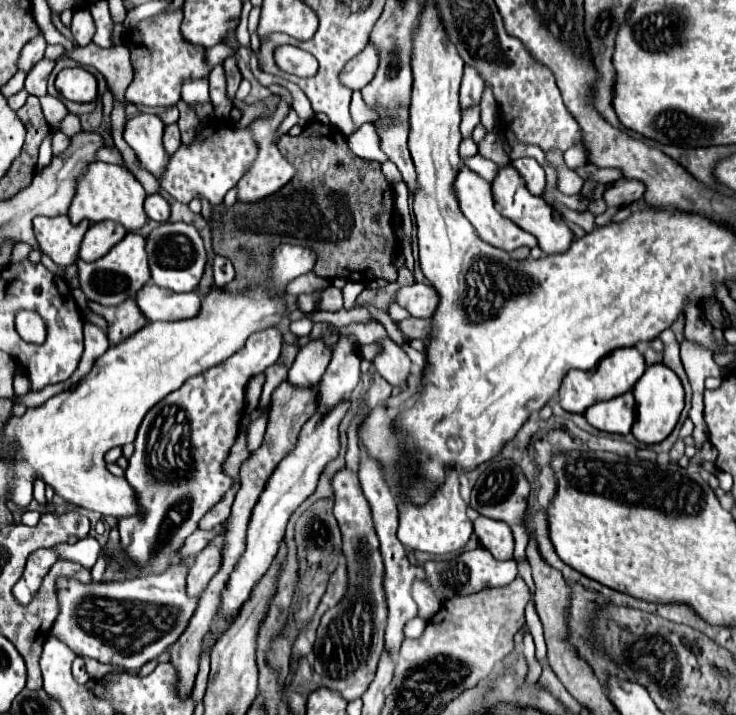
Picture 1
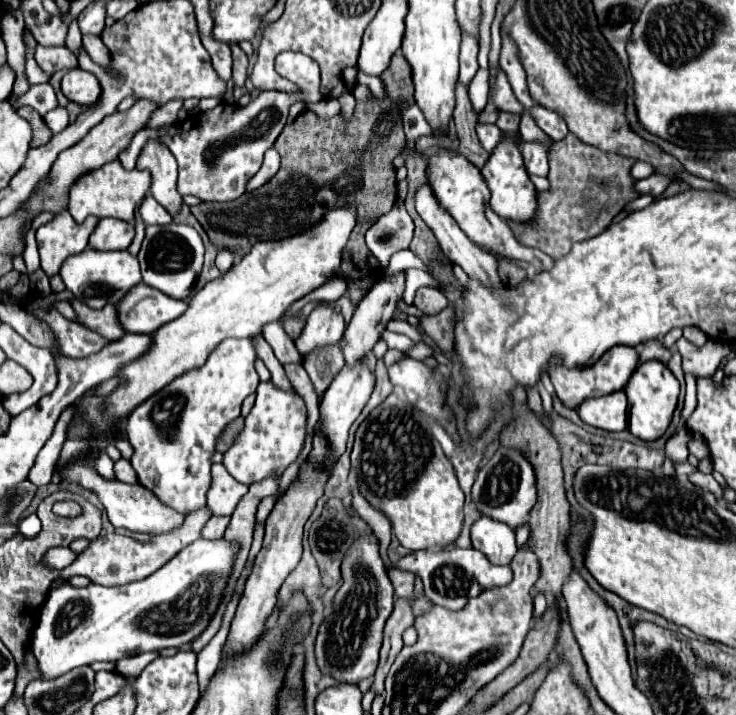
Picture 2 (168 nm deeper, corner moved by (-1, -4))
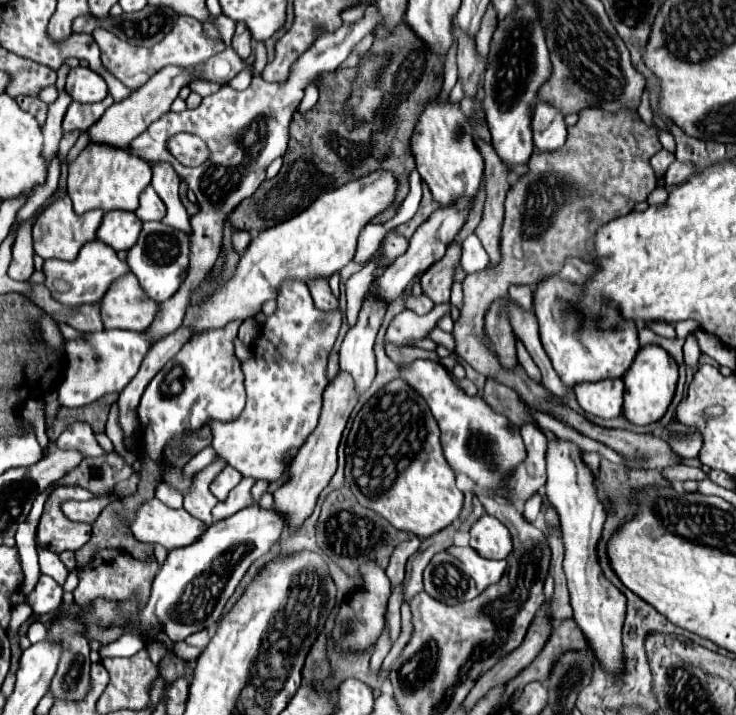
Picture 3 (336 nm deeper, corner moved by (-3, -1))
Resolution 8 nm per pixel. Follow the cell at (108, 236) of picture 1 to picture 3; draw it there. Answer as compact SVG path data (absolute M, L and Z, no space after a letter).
M109 211L105 213L97 237L111 245L115 251L129 249L137 243L141 233L141 221L131 211Z

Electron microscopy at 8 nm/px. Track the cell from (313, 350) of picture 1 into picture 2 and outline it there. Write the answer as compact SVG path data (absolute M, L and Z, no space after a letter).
M327 306L315 308L307 318L307 324L301 336L295 340L295 346L301 358L305 360L315 348L337 344L343 336L345 326L347 322L341 312L335 312L333 308L327 308Z

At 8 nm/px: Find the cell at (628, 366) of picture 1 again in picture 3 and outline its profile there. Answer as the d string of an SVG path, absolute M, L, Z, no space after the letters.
M545 277L543 281L539 281L533 297L533 309L539 323L543 349L557 369L561 381L565 381L565 385L569 387L581 381L621 377L633 363L635 353L639 351L639 339L633 321L621 317L621 313L609 303L605 303L603 309L587 321L587 315L577 305L579 297L579 285L569 283L561 277Z

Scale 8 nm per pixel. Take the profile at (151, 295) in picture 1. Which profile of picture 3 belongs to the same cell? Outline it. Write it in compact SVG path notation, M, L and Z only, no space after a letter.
M125 273L115 279L101 299L101 321L105 329L145 331L155 317L157 303L141 293L137 277Z

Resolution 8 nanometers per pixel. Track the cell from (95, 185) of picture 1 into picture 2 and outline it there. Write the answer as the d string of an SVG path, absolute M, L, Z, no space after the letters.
M113 160L105 164L103 168L97 168L91 172L91 176L83 176L79 184L71 190L71 204L69 204L69 214L77 224L81 224L87 216L97 216L97 218L119 218L125 222L133 222L135 218L135 208L137 204L145 198L149 190L149 172L143 170L125 170L119 160Z

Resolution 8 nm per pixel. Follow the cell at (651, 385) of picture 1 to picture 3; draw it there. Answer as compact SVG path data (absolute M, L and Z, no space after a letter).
M645 345L637 351L631 367L623 375L625 383L625 403L623 403L623 415L635 423L635 425L649 425L659 421L675 393L677 385L677 363L673 357L659 345Z

